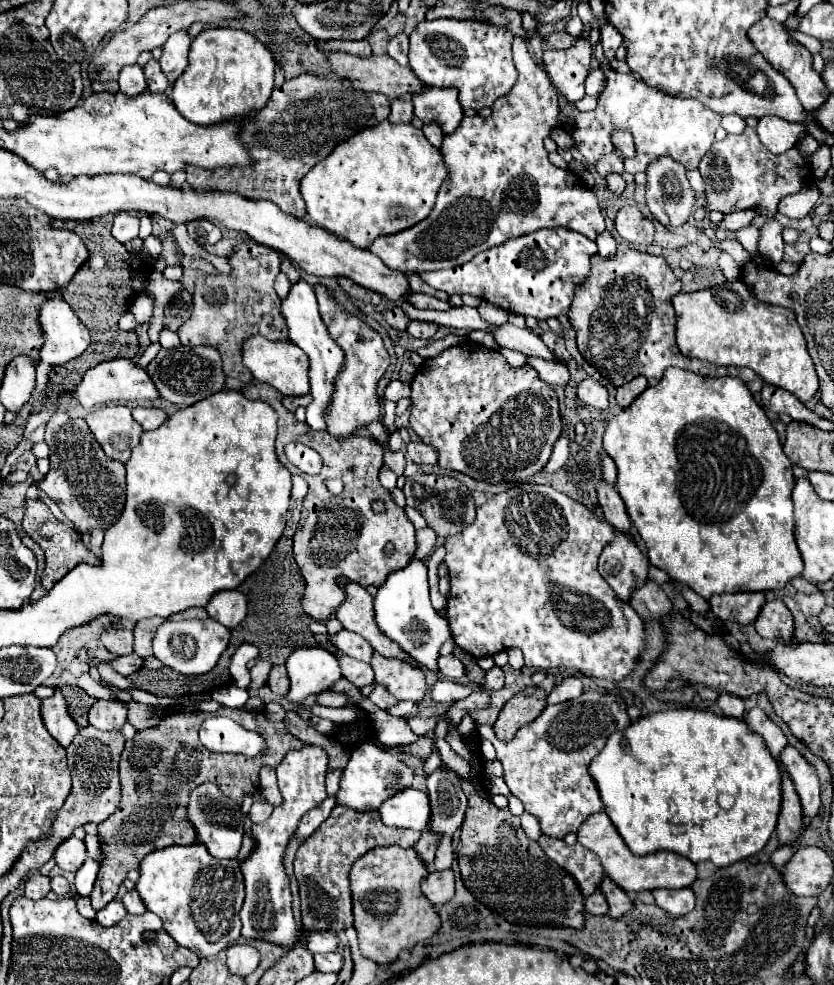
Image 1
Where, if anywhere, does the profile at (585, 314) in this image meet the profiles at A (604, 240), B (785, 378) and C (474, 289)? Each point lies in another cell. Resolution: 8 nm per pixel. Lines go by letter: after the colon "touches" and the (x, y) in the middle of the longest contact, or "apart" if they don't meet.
A: touches (609, 257)
B: touches (699, 358)
C: touches (581, 280)

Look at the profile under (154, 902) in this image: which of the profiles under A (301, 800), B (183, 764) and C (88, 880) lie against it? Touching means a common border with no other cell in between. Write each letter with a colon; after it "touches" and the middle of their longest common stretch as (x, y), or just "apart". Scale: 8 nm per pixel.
A: touches (244, 897)
B: touches (163, 848)
C: apart

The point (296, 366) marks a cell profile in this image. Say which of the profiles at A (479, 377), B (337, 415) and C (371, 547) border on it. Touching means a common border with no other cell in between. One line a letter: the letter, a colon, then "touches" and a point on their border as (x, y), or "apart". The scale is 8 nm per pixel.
A: apart
B: apart
C: touches (271, 386)

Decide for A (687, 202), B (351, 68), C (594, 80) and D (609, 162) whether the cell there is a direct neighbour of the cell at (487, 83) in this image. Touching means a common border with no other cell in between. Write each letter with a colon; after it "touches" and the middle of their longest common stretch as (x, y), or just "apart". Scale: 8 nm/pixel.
A: apart
B: touches (417, 76)
C: apart
D: apart

